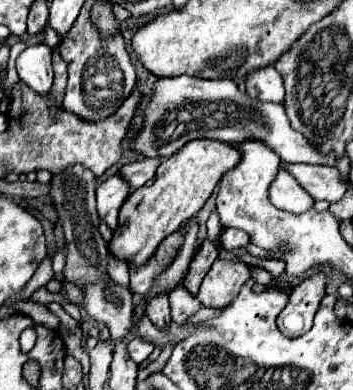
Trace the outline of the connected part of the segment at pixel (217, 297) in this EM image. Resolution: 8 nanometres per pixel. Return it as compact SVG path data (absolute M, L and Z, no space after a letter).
M216 260L200 284L198 298L204 306L224 308L238 296L242 284L248 278L250 278L250 272L246 264Z

